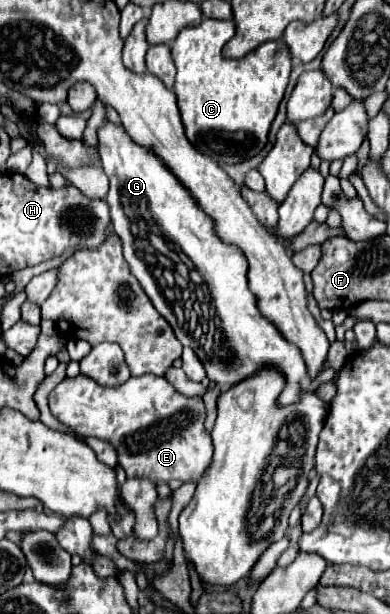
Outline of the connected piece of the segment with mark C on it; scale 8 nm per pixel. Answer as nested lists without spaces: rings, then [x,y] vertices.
[[[203,19],[201,25],[183,29],[173,41],[173,61],[177,67],[175,95],[185,125],[185,135],[197,151],[215,159],[217,163],[227,163],[227,165],[255,157],[263,151],[269,127],[277,115],[277,107],[283,99],[291,73],[291,51],[283,39],[267,41],[255,51],[251,51],[247,57],[225,59],[221,55],[221,49],[233,35],[235,35],[235,21]]]

